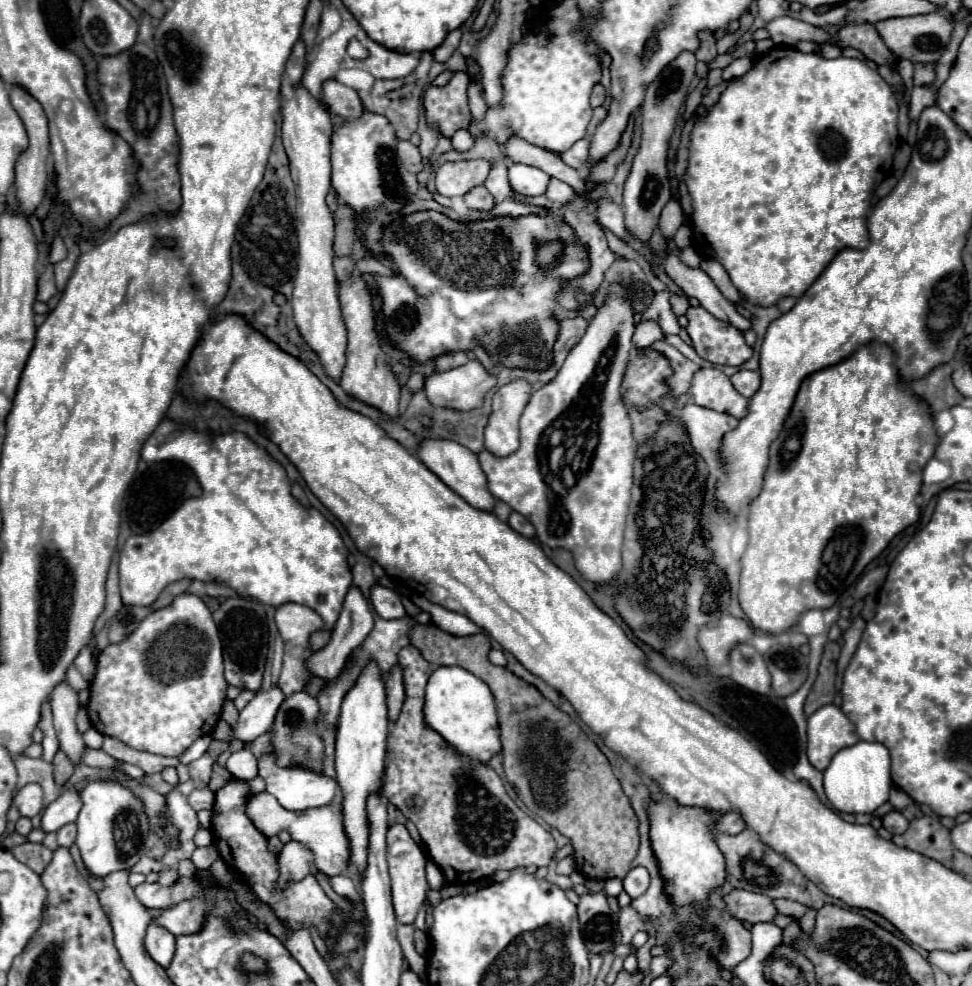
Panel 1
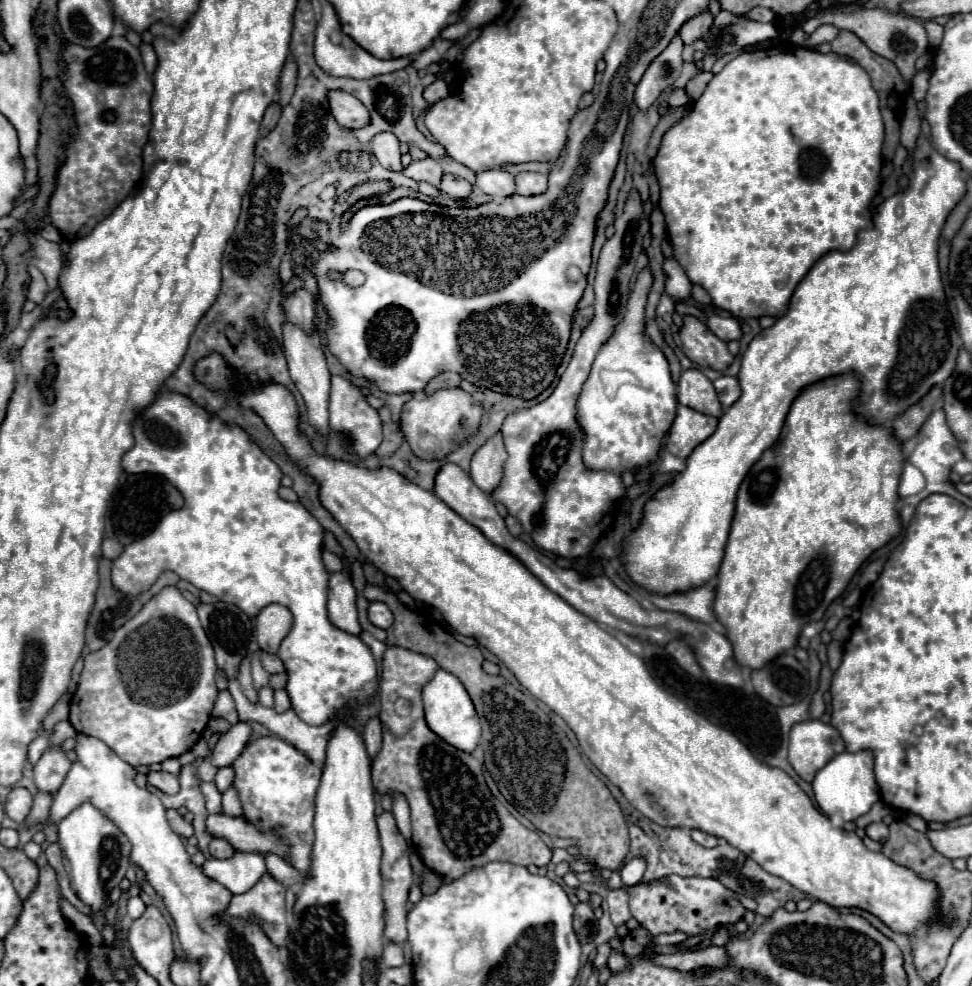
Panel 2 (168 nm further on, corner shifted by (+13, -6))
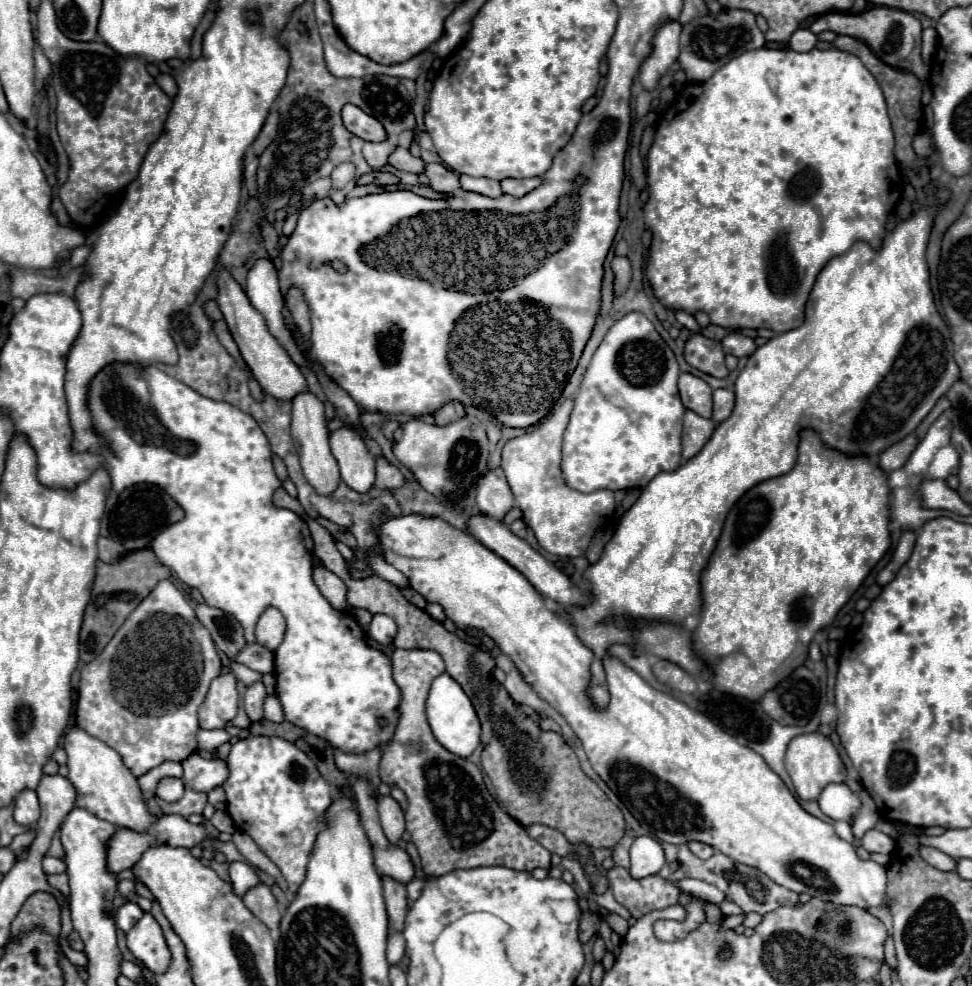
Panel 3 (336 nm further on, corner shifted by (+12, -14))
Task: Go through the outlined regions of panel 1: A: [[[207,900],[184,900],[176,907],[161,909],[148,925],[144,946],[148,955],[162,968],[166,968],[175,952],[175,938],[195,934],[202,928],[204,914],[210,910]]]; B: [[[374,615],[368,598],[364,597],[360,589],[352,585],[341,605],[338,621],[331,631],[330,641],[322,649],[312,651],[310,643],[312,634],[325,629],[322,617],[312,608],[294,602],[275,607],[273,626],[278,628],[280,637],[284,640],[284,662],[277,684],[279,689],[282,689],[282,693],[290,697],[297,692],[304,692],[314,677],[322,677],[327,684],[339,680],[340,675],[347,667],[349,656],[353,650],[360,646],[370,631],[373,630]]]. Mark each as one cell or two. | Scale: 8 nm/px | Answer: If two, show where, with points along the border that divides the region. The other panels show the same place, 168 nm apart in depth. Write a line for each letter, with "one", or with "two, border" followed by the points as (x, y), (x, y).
A: two, border (152, 921), (164, 927), (176, 936)
B: two, border (314, 651), (304, 663), (315, 676)

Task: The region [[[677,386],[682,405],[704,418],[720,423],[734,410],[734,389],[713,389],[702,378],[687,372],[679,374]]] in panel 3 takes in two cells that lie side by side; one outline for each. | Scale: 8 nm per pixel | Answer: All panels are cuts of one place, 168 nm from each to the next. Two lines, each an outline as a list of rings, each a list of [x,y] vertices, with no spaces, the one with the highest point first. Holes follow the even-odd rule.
[[[687,372],[679,374],[678,389],[682,405],[704,418],[713,416],[713,388],[702,378]]]
[[[713,389],[713,416],[711,420],[720,423],[734,410],[736,395],[734,389]]]

